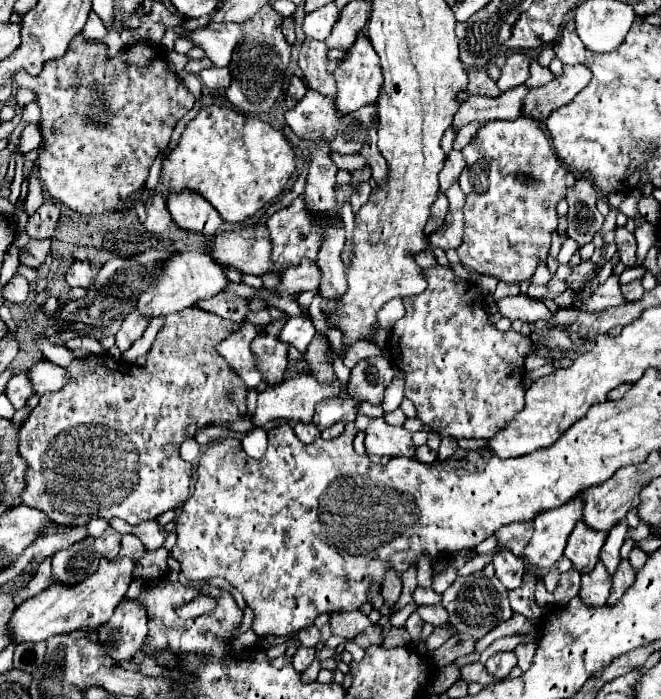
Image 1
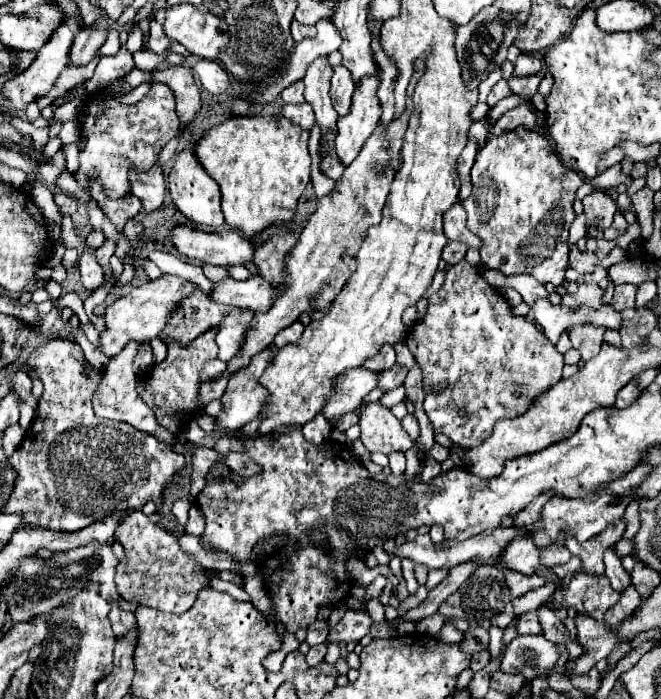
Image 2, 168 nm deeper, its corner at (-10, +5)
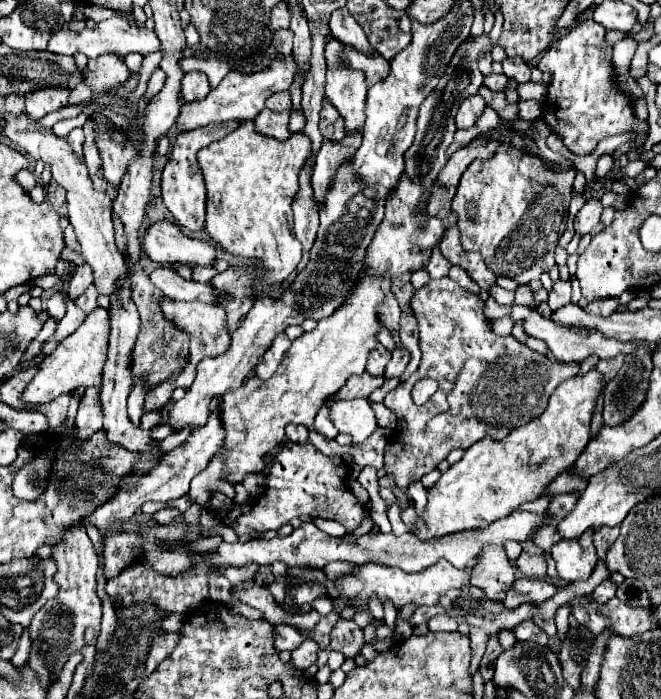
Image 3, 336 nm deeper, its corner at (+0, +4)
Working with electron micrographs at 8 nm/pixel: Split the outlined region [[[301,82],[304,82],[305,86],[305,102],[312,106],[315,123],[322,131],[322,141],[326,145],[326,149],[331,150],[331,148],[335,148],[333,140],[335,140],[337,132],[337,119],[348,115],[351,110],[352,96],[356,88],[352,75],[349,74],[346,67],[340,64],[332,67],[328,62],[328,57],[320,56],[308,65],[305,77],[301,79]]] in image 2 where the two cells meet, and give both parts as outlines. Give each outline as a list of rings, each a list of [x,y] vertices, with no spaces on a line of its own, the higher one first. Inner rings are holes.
[[[320,56],[308,65],[305,77],[301,79],[305,86],[305,102],[312,106],[315,123],[322,131],[322,141],[327,150],[335,148],[333,140],[339,119],[329,94],[332,76],[333,67],[328,62],[328,57]]]
[[[340,64],[335,65],[333,67],[329,94],[338,118],[350,113],[355,88],[352,75],[349,74],[348,69]]]

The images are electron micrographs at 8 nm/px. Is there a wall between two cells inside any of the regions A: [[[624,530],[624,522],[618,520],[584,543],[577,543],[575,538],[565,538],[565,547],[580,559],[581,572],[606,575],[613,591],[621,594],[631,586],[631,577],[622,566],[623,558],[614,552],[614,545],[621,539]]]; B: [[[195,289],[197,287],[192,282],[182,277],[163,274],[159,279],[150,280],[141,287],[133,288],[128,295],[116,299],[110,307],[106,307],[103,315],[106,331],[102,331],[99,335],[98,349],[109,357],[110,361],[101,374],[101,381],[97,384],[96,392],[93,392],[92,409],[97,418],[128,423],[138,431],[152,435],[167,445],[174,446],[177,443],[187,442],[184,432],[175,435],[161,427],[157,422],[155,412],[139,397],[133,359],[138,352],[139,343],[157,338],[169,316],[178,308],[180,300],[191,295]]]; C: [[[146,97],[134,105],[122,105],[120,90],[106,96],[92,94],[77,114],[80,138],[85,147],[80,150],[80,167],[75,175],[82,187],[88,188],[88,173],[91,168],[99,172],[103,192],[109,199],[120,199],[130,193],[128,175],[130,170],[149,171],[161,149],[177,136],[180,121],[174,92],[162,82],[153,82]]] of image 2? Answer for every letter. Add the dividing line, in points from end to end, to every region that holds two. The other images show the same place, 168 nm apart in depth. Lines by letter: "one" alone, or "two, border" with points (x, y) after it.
A: two, border (613, 548), (610, 547), (602, 556), (605, 574)
B: two, border (138, 344), (135, 341), (130, 341), (110, 360)
C: one

